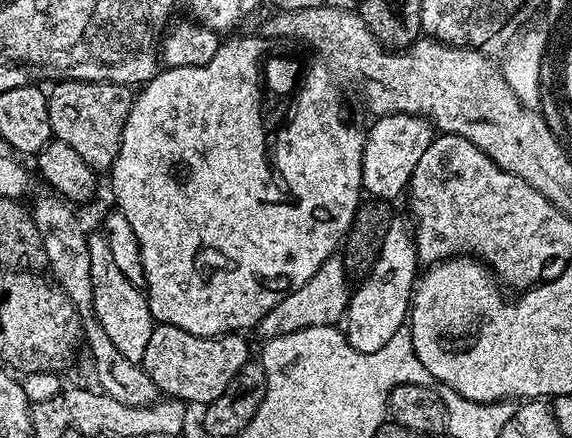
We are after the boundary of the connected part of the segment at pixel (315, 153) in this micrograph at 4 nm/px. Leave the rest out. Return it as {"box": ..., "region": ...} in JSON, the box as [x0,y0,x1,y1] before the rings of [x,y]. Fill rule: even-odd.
{"box":[110,35,364,337],"region":[[[268,35],[272,37],[232,37],[225,40],[210,59],[210,63],[205,65],[187,65],[186,67],[174,67],[173,69],[164,67],[157,72],[156,76],[144,82],[142,88],[133,96],[130,115],[126,115],[126,127],[122,127],[122,143],[118,147],[118,155],[114,159],[110,176],[112,176],[112,197],[116,200],[115,208],[134,227],[134,235],[138,235],[138,243],[142,251],[142,267],[144,268],[144,285],[146,286],[146,296],[148,306],[152,312],[153,322],[161,325],[173,325],[190,335],[199,337],[218,337],[225,333],[245,331],[244,329],[255,330],[259,326],[261,319],[267,315],[271,309],[278,307],[286,295],[298,291],[326,263],[328,257],[333,256],[341,248],[342,242],[348,235],[348,228],[352,225],[352,220],[356,214],[356,208],[360,206],[362,200],[362,155],[364,154],[363,132],[357,133],[357,126],[350,123],[347,129],[332,129],[332,137],[328,141],[296,141],[292,137],[289,122],[297,113],[305,113],[307,109],[295,110],[296,95],[282,97],[282,85],[294,85],[294,92],[299,92],[305,86],[308,71],[309,58],[300,57],[306,53],[305,46],[299,41],[293,41],[290,37],[279,35]],[[244,55],[252,57],[252,63],[257,63],[257,100],[258,109],[268,109],[272,113],[282,113],[282,123],[280,131],[266,133],[264,141],[270,145],[276,145],[272,151],[272,157],[266,163],[264,155],[260,157],[244,157],[236,155],[236,127],[234,117],[236,117],[236,93],[228,91],[238,91],[238,81],[236,75],[242,75],[242,63]],[[280,135],[288,135],[288,141],[292,141],[292,147],[278,147]]]}

